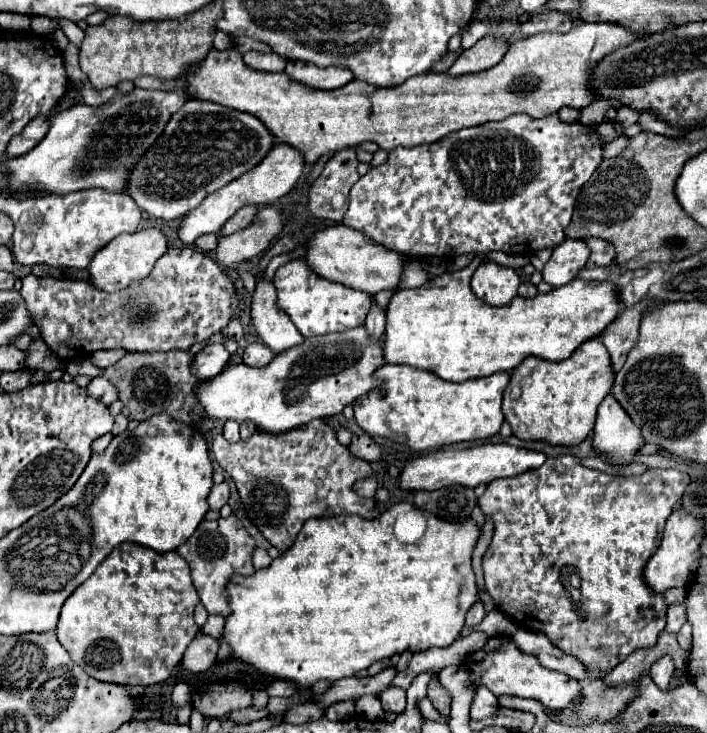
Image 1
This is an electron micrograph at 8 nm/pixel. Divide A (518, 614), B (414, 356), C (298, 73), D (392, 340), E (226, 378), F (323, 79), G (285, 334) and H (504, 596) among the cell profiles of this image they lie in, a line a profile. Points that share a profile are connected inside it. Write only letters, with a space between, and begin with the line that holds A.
A H
B D
C F
E
G

